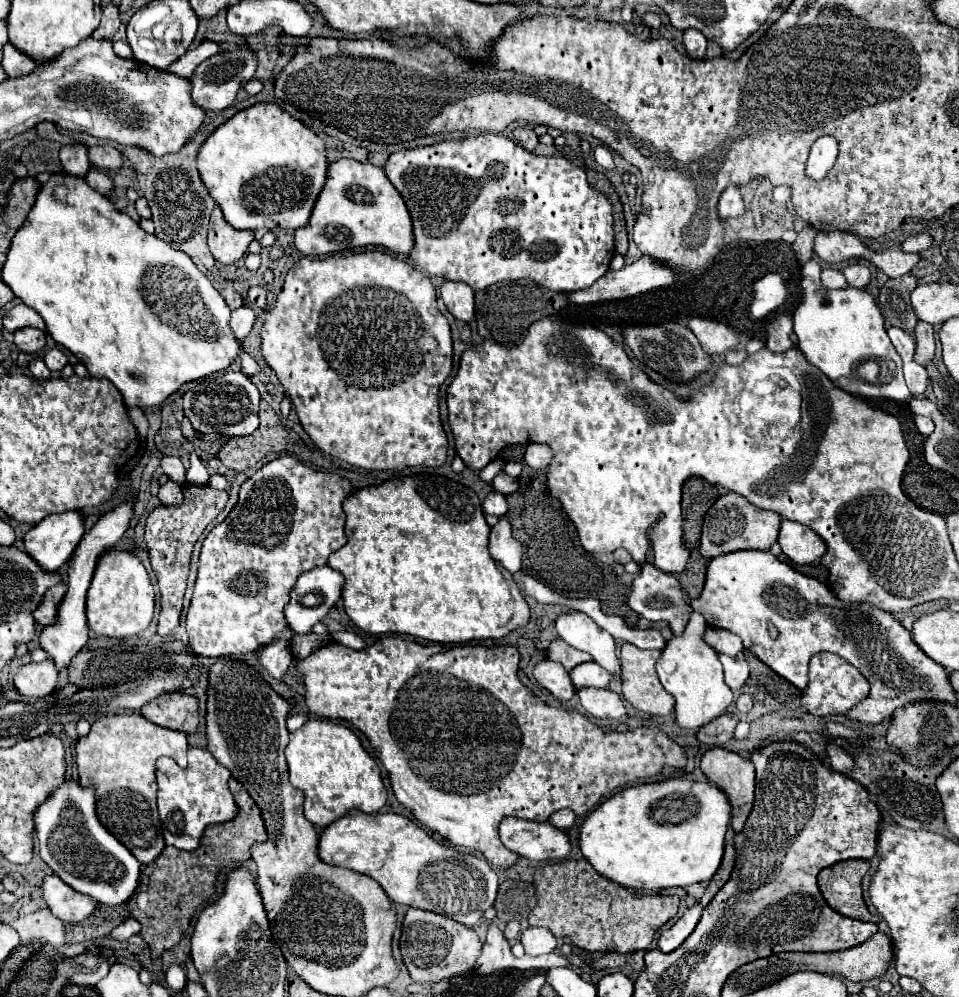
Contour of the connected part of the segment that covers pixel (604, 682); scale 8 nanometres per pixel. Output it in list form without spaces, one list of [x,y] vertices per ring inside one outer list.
[[[584,662],[584,664],[576,666],[574,670],[570,670],[570,680],[576,688],[584,688],[584,686],[608,688],[610,678],[612,678],[610,672],[596,662]]]

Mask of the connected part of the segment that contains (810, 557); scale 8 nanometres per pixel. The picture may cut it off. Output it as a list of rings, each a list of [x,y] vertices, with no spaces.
[[[792,520],[782,522],[778,544],[782,546],[782,552],[796,564],[812,564],[826,554],[824,540],[808,526]]]

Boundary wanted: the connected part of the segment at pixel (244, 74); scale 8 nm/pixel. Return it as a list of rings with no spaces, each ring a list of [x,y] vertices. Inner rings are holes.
[[[238,46],[234,50],[226,50],[222,54],[208,58],[204,64],[200,64],[200,68],[196,68],[194,76],[190,78],[192,80],[192,100],[196,100],[196,104],[200,104],[204,110],[212,110],[212,112],[220,112],[232,106],[242,84],[246,84],[254,76],[256,66],[258,66],[256,52],[248,46]]]

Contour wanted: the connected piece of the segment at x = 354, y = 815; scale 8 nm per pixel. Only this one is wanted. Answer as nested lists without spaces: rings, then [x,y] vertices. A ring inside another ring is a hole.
[[[350,810],[324,828],[318,856],[330,866],[356,870],[376,880],[394,904],[406,904],[444,914],[460,924],[476,926],[498,892],[498,876],[492,866],[466,850],[444,846],[420,826],[400,814],[364,814]]]

